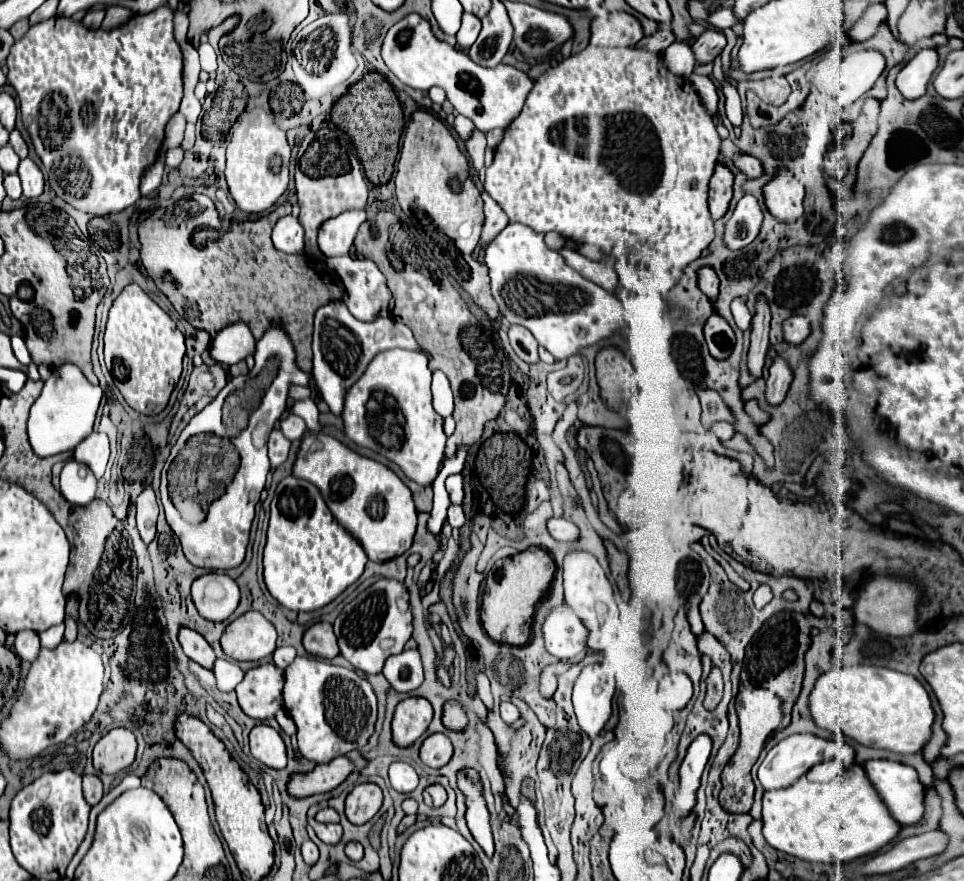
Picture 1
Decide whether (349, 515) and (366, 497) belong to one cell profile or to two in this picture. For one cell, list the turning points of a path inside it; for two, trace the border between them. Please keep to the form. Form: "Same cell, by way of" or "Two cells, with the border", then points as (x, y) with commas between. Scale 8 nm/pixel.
Same cell, by way of (357, 506)

